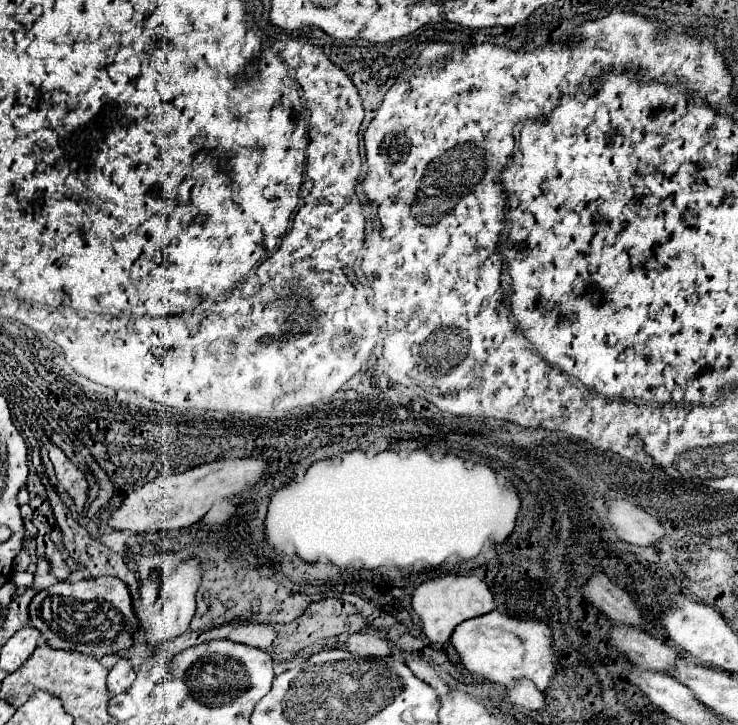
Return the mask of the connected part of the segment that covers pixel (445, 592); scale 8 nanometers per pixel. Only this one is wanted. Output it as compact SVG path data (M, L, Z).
M442 576L432 578L414 590L412 608L420 616L428 640L436 644L446 644L460 622L488 614L496 608L496 604L490 588L478 576Z

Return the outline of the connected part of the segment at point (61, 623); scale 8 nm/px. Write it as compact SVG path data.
M86 578L80 582L58 582L34 596L30 602L30 624L40 630L52 648L76 650L86 656L102 658L130 650L138 616L132 608L128 586L118 578Z

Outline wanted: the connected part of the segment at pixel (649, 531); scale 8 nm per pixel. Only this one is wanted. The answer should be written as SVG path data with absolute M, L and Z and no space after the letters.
M614 500L610 504L608 520L622 540L636 546L652 546L666 536L664 526L652 514L626 500Z

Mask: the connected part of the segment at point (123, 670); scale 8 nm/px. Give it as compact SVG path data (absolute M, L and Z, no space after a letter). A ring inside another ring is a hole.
M120 658L118 664L108 672L108 678L106 678L106 690L108 690L108 694L116 696L116 694L126 692L132 686L134 678L136 678L136 674L128 666L126 658Z

